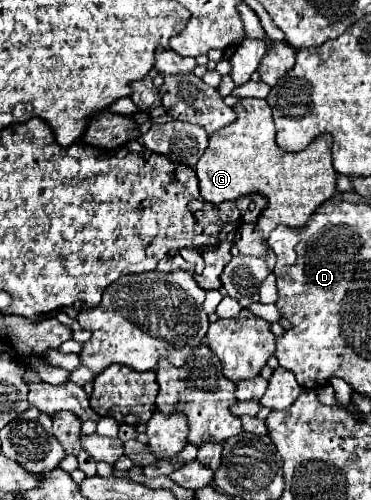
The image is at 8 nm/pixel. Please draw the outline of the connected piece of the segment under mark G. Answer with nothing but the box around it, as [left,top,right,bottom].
[195,98,337,238]

